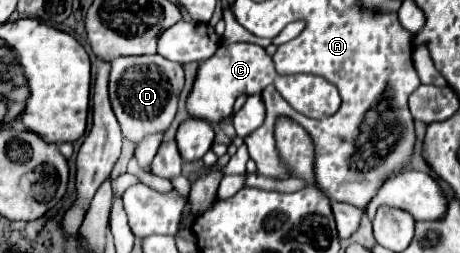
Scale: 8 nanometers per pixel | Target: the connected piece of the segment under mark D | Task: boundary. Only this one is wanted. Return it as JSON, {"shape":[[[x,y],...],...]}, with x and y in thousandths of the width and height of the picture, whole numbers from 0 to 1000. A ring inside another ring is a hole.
{"shape":[[[315,217],[307,225],[254,225],[241,241],[241,296],[237,296],[237,391],[246,447],[263,494],[267,542],[302,565],[311,542],[363,518],[380,447],[389,375],[402,336],[402,289],[393,249],[363,241],[346,217],[328,217],[333,273],[320,273],[315,296]]]}

